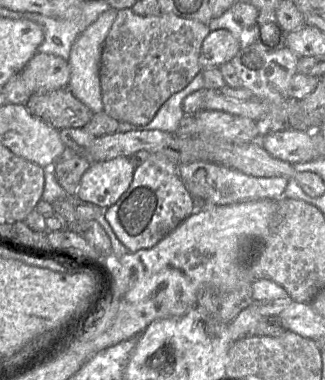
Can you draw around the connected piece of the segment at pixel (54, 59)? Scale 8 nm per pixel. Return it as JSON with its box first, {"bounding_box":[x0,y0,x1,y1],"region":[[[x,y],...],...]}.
{"bounding_box":[20,52,70,93],"region":[[[37,52],[20,74],[32,93],[66,88],[70,81],[68,62],[53,54]]]}

